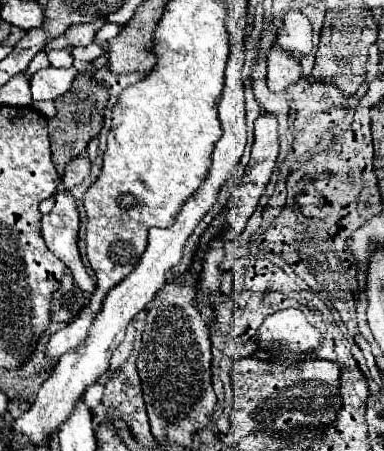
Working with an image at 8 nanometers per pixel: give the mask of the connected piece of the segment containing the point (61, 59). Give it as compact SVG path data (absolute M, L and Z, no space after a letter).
M54 49L54 51L48 51L48 59L50 59L50 65L52 67L72 67L72 55L68 49Z

